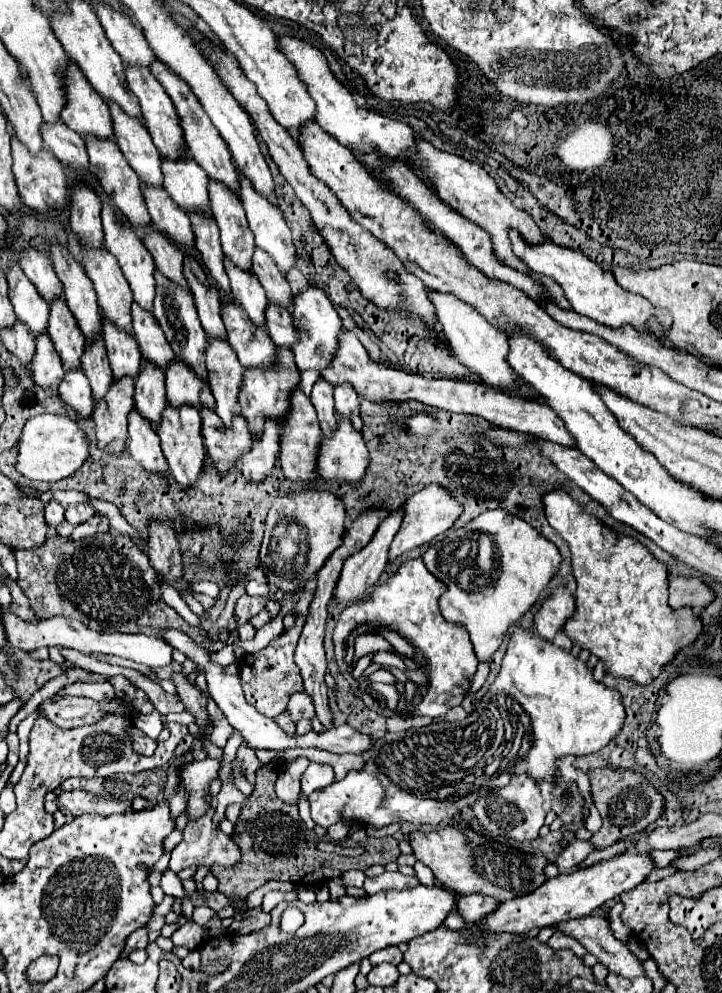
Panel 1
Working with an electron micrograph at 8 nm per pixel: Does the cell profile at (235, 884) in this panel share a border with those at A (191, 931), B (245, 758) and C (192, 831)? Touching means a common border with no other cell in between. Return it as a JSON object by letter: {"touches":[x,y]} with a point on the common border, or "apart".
{"A":"apart","B":{"touches":[256,775]},"C":{"touches":[237,859]}}

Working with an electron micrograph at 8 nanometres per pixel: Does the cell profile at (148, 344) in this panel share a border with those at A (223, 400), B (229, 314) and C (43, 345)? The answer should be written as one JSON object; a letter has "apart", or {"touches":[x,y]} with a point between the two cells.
{"A":"apart","B":"apart","C":"apart"}

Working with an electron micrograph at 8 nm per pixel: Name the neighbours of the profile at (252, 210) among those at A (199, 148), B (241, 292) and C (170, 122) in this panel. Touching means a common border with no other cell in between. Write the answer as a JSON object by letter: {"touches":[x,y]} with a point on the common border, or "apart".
{"A":{"touches":[237,181]},"B":"apart","C":"apart"}

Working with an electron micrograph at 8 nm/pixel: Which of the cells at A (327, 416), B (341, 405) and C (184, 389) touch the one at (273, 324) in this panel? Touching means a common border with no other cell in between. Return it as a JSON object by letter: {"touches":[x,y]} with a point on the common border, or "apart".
{"A":"apart","B":"apart","C":"apart"}

